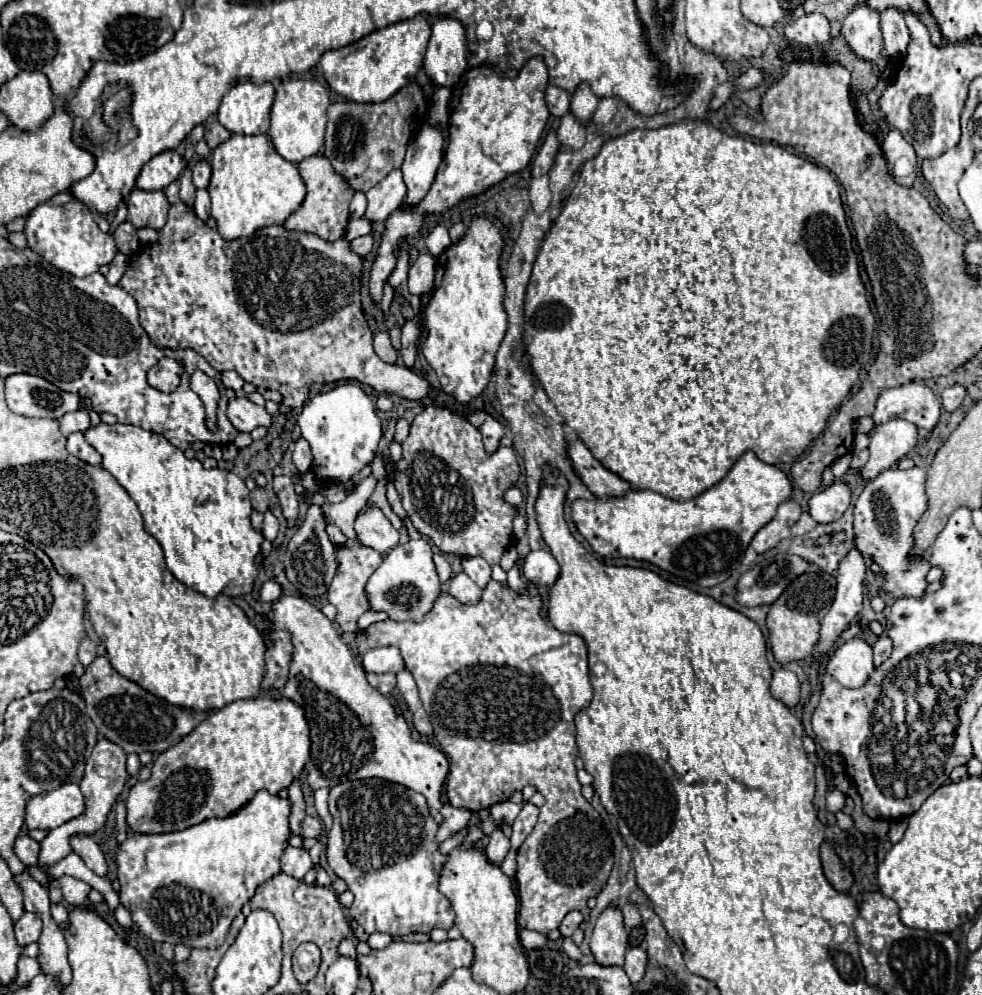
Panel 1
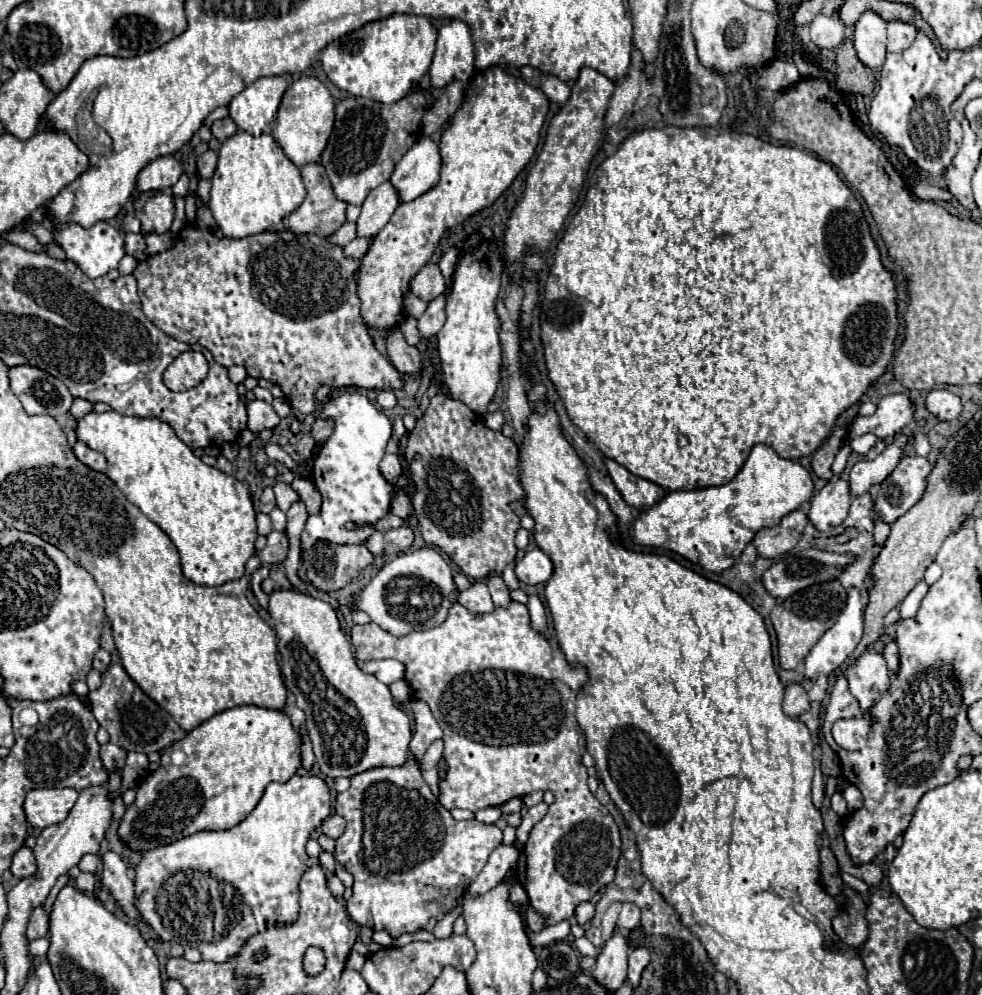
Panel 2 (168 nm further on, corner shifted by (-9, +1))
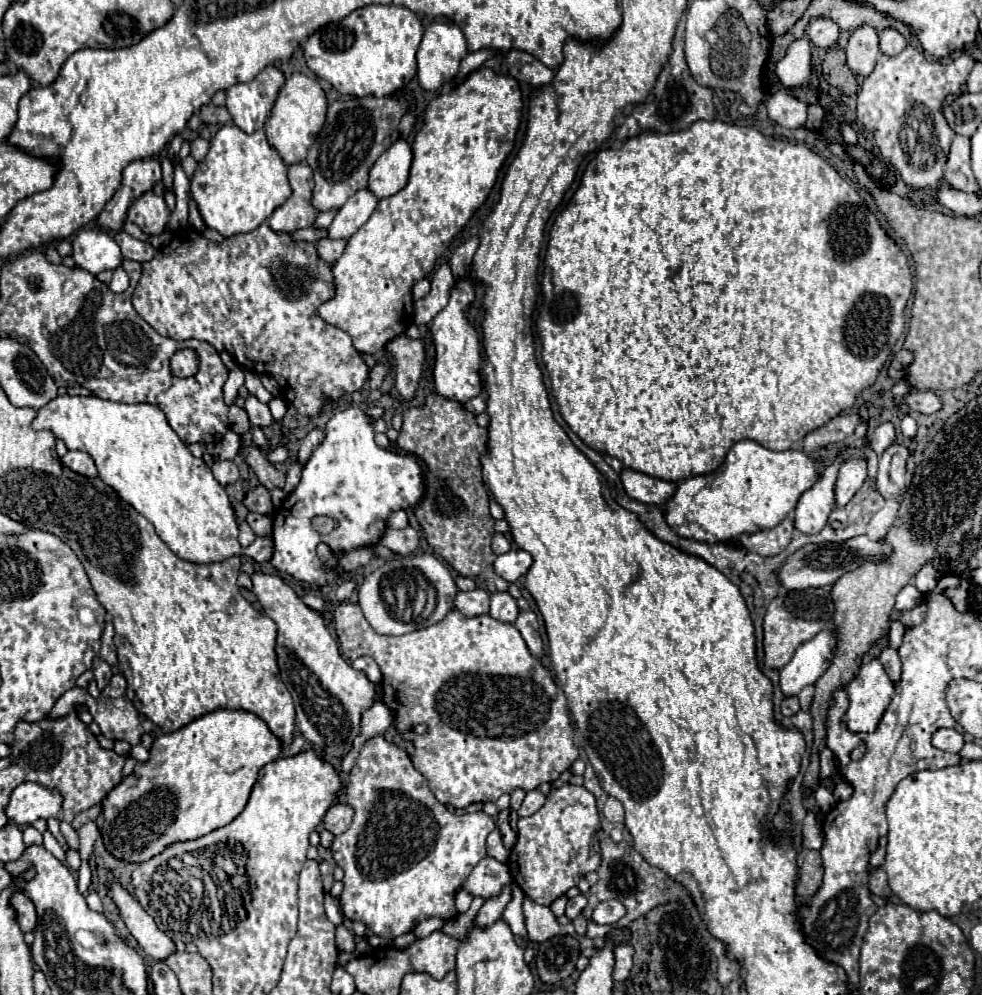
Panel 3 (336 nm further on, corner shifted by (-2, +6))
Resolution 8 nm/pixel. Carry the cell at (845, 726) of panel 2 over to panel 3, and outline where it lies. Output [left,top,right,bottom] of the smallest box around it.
[844,660,894,732]

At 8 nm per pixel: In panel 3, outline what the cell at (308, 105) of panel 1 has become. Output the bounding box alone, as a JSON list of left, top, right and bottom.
[264,72,326,166]

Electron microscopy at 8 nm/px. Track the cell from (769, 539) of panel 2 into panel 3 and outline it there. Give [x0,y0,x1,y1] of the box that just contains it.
[740,518,794,556]

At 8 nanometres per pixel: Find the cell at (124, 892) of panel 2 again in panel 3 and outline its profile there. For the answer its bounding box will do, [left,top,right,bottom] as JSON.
[108,880,176,960]

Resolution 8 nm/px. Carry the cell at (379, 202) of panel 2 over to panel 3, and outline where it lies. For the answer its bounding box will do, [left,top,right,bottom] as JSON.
[326,188,378,240]

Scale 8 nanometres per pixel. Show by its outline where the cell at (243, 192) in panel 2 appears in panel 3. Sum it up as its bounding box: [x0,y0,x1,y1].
[190,122,292,238]

